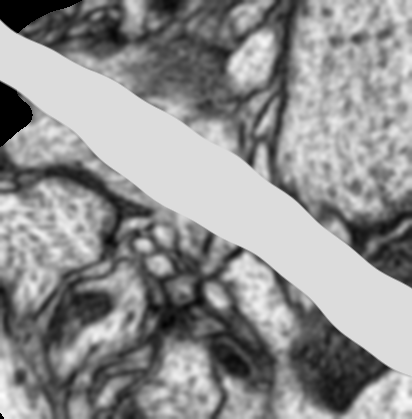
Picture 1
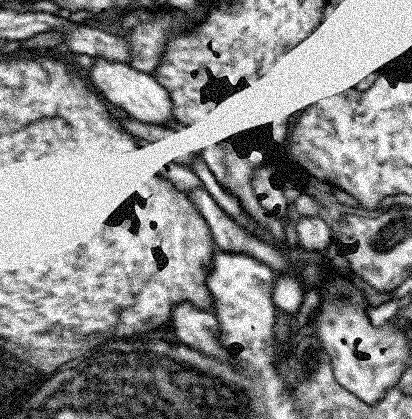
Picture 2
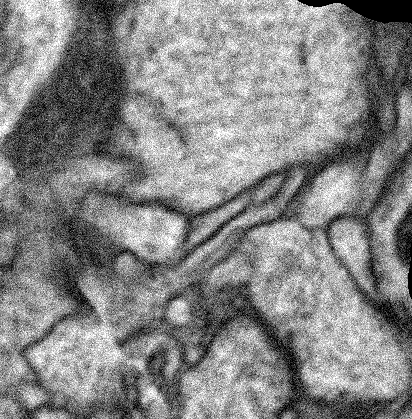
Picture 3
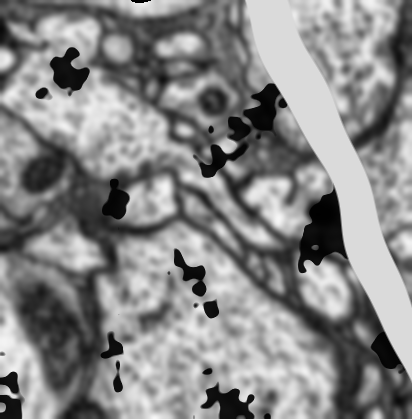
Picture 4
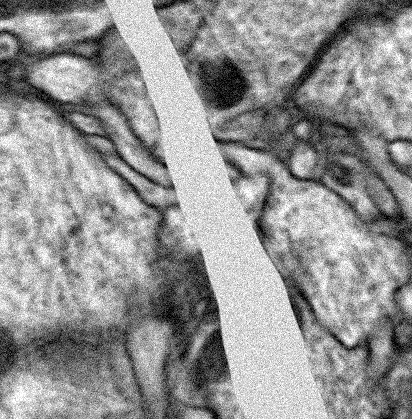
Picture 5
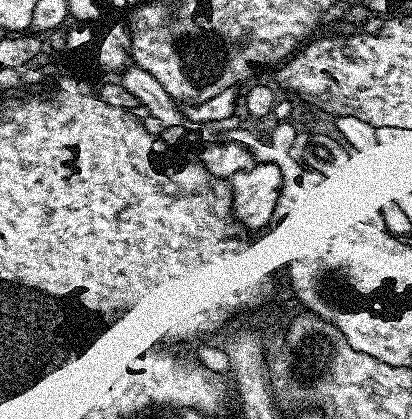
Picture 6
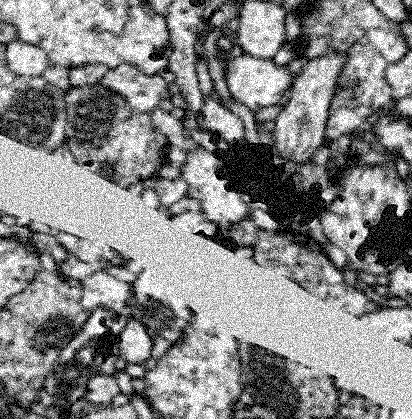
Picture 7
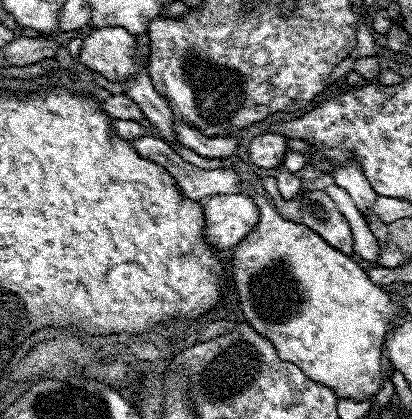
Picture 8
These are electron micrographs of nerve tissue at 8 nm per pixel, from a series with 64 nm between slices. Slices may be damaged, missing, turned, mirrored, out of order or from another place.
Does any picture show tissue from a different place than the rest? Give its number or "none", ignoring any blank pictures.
7

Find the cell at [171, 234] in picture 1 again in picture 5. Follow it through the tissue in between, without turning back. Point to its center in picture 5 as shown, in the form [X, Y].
[245, 129]

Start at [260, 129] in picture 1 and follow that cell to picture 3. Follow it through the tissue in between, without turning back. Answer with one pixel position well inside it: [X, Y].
[269, 188]

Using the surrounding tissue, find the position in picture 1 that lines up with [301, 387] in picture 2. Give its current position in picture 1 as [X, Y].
[265, 386]

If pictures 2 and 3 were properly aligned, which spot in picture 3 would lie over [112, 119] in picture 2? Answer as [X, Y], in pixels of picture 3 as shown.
[301, 169]

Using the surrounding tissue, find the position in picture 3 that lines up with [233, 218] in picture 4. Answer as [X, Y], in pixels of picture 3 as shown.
[248, 214]

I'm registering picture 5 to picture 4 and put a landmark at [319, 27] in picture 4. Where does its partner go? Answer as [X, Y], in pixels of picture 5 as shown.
[407, 98]

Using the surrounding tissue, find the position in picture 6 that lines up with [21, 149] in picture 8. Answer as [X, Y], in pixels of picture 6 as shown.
[46, 162]

